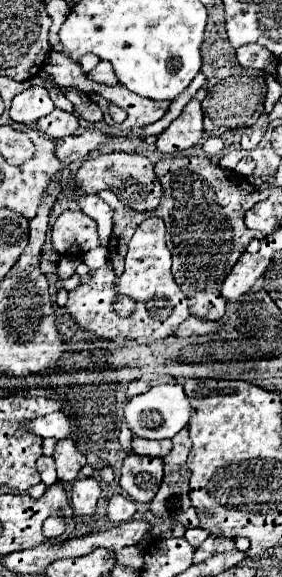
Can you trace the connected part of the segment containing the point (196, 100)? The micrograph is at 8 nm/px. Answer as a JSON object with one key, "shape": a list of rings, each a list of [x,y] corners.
{"shape":[[[200,89],[190,103],[184,107],[178,119],[170,123],[170,127],[158,137],[156,149],[166,155],[174,155],[180,151],[186,151],[194,145],[202,143],[204,137],[204,125],[202,125],[202,107],[200,103],[204,101],[206,91]]]}

